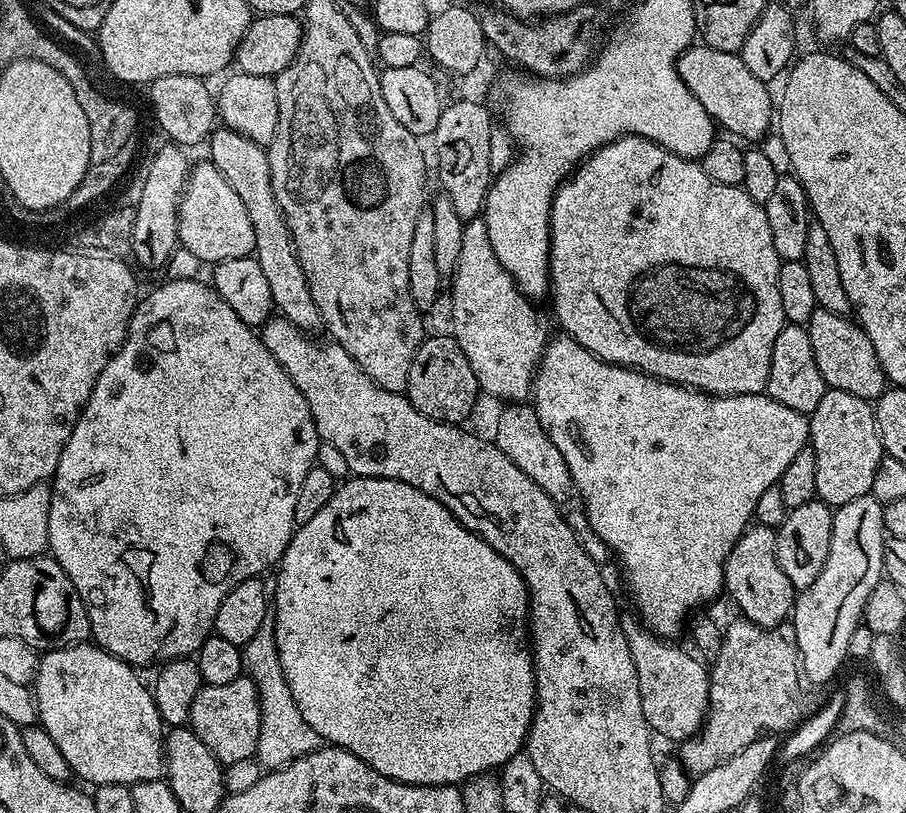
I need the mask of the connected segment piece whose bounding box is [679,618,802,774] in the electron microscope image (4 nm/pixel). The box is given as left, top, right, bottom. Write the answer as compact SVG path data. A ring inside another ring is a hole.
M736 618L729 628L727 626L723 629L721 652L710 664L708 714L704 717L704 727L695 738L679 745L679 759L685 769L692 774L714 770L714 766L734 758L738 750L746 750L750 742L761 739L765 734L787 733L797 723L796 715L800 712L800 704L796 701L796 695L800 692L800 680L800 651L791 623L785 622L776 628L763 628L750 620Z

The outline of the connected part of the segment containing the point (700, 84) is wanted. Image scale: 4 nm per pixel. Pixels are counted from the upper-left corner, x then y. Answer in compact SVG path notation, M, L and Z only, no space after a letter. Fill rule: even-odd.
M693 46L681 54L676 61L676 69L694 98L702 102L706 114L710 114L723 131L724 128L728 131L725 133L731 134L740 142L760 142L769 135L768 127L771 124L773 127L774 124L774 96L772 100L768 93L769 85L754 78L754 74L746 70L737 53L714 50L707 46Z

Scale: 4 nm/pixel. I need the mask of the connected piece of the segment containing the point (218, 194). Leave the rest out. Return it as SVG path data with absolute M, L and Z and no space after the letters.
M211 162L191 165L188 183L180 193L180 208L176 217L179 243L202 262L208 263L209 260L209 265L215 266L221 260L253 255L256 239L254 226L250 226L250 214L246 214L242 198L234 194L234 186L230 186L230 182Z

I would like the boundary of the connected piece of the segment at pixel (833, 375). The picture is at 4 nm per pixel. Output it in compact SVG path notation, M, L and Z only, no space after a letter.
M816 308L806 327L810 334L810 347L814 349L814 362L818 362L818 374L822 374L825 385L846 394L854 394L854 398L875 402L885 390L886 377L882 362L878 362L878 354L874 354L874 342L870 342L859 323L848 316L839 316L825 308Z

